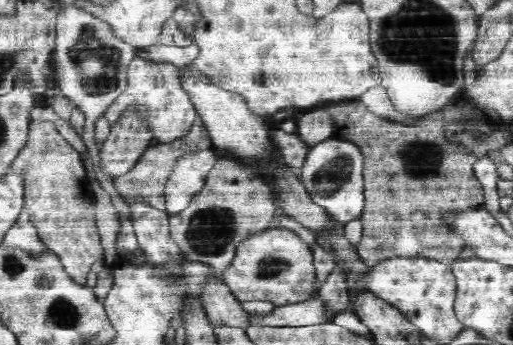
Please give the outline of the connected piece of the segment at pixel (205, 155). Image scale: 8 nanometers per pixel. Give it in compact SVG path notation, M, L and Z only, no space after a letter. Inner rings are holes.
M213 147L186 150L173 161L173 169L165 184L166 212L177 214L189 207L193 198L205 187L208 173L218 157Z

